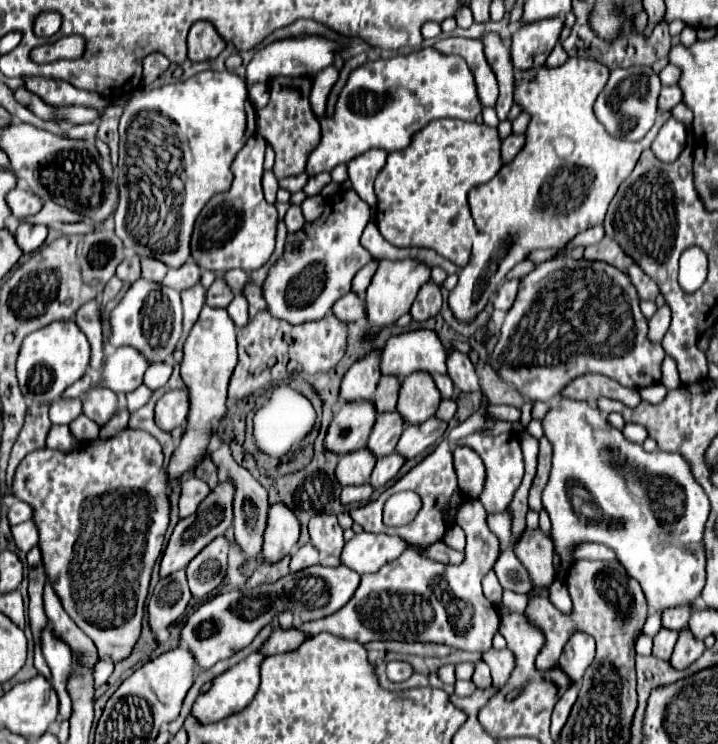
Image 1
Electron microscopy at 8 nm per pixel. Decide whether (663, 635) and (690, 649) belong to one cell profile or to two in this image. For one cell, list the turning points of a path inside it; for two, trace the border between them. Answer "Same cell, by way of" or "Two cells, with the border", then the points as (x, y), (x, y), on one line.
Two cells, with the border (669, 661), (674, 649), (674, 645), (676, 645), (676, 642), (678, 641), (679, 633)

